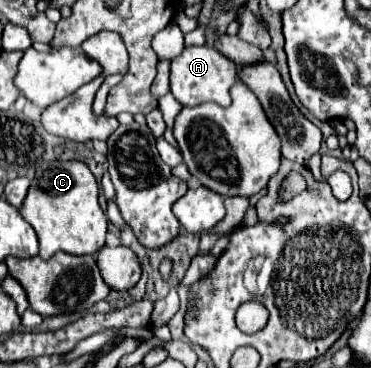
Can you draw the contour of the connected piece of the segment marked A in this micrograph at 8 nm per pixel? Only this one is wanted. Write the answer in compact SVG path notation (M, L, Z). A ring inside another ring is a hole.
M187 46L175 60L171 60L171 94L183 106L197 106L203 102L215 102L219 106L229 106L229 90L235 84L237 66L227 56L209 46Z

